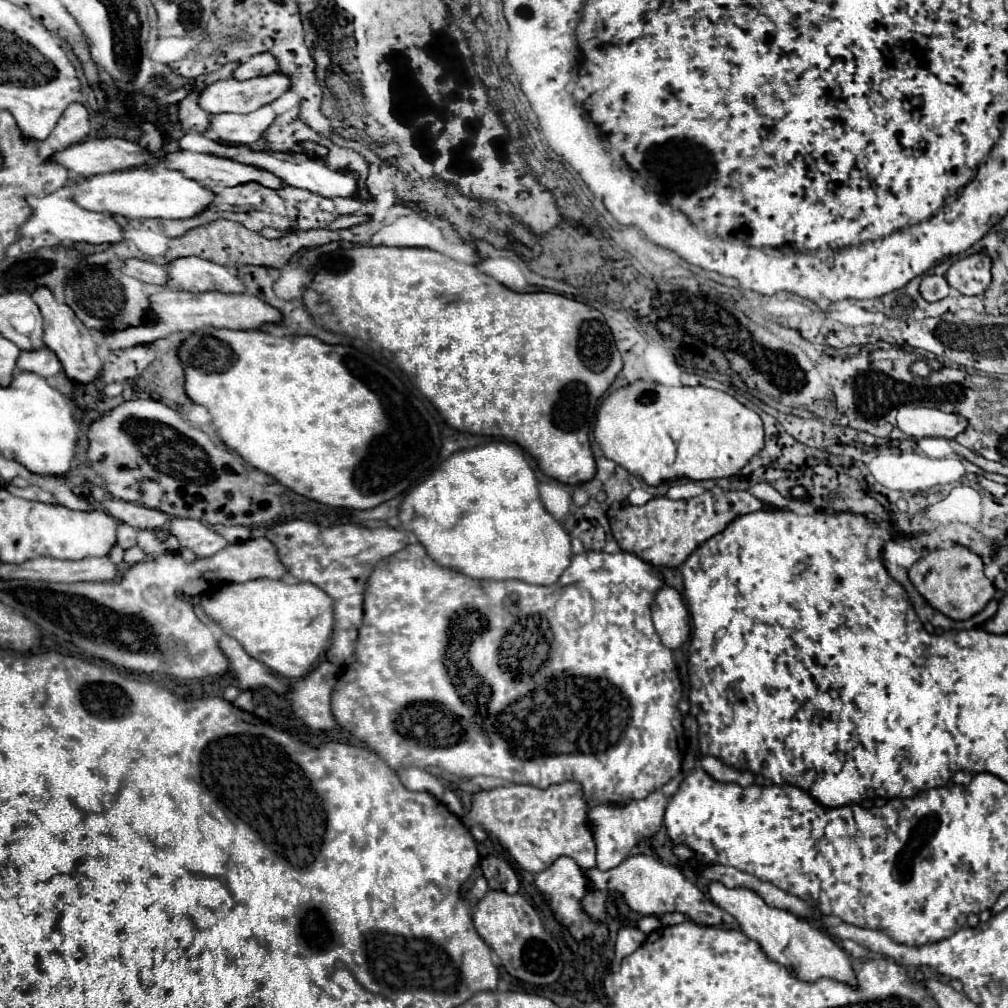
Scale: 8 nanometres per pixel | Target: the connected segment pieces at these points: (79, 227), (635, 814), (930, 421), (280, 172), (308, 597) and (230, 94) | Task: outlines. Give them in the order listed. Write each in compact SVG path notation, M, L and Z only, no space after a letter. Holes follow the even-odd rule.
M57 193L47 195L47 197L27 197L27 203L33 207L33 215L29 223L41 223L45 225L47 233L55 235L63 243L91 243L91 245L101 245L101 243L119 243L123 241L123 231L121 225L107 213L93 213L87 209L81 209L75 201L71 199L61 199Z
M679 773L673 781L669 781L667 785L663 785L659 791L651 793L649 797L641 799L641 801L629 801L625 807L609 807L609 805L597 805L587 813L587 821L597 845L597 861L603 861L603 865L599 863L599 867L611 869L617 863L621 863L625 859L625 851L629 855L629 851L637 845L639 839L651 837L659 831L661 823L663 823L663 813L667 807L669 797L677 791L679 783L683 781L683 773ZM619 851L619 853L617 853ZM607 861L607 863L605 863ZM613 863L613 865L611 865Z
M903 405L897 413L897 425L909 437L945 437L955 439L965 431L967 419L955 413L943 413L929 407Z
M185 133L185 137L179 141L179 145L181 145L181 149L187 149L187 151L211 153L211 155L217 155L217 157L227 157L227 159L233 159L233 161L239 161L239 163L247 163L247 165L267 169L267 171L275 173L277 177L281 177L283 183L287 183L291 187L307 189L307 191L311 191L315 195L321 195L321 197L345 197L345 199L357 199L359 197L359 187L357 187L359 175L356 172L341 173L341 171L333 171L319 159L309 159L305 155L295 157L293 153L277 153L277 151L259 151L259 153L255 153L245 145L225 147L217 141L211 141L209 137L205 137L201 133Z
M273 579L227 583L217 591L203 595L201 607L213 621L221 625L221 629L227 635L235 637L253 659L267 665L273 673L279 673L289 679L301 679L313 669L313 665L327 651L333 633L333 599L313 583L289 585L285 581L273 581Z
M279 71L247 81L231 77L209 85L201 93L199 107L207 113L251 113L281 97L289 87L289 77Z

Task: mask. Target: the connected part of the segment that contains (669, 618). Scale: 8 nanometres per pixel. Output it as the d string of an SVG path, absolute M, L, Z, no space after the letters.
M663 587L653 605L653 625L669 649L679 649L689 639L689 611L683 597L673 587Z

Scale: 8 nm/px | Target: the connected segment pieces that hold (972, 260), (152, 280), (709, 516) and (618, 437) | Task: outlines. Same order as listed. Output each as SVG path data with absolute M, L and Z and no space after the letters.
M985 253L967 255L947 271L947 281L963 295L981 295L991 285L991 259Z
M129 259L125 261L123 269L121 269L125 275L129 277L135 277L143 283L149 283L149 285L157 285L157 287L163 287L167 283L167 269L157 265L157 263L149 263L149 261L139 261L139 259Z
M705 491L703 495L689 501L671 501L665 495L641 507L625 505L619 511L611 509L609 521L613 537L621 549L635 553L651 565L677 569L685 563L685 557L689 557L689 553L693 553L709 537L721 533L721 529L725 529L733 519L761 509L761 501L757 501L757 497L753 497L749 491L725 491L717 497L713 497L711 491Z
M635 381L603 399L593 435L607 459L653 487L681 477L691 481L733 477L763 449L761 417L735 397L709 387L667 387L645 381Z

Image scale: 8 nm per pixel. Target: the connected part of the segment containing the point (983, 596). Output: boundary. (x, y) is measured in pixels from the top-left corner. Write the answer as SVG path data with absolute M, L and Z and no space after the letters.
M951 545L949 549L929 551L909 569L909 579L931 607L955 621L971 619L995 595L995 585L983 573L981 557L963 545Z

